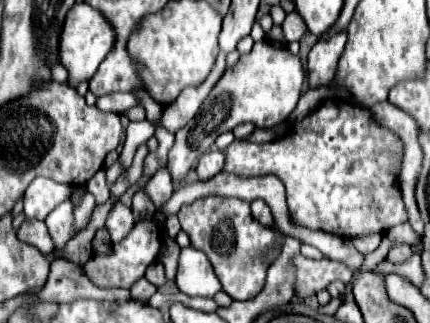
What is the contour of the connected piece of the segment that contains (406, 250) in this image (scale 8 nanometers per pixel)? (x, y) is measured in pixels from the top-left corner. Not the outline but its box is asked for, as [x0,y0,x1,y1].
[388,244,412,262]

